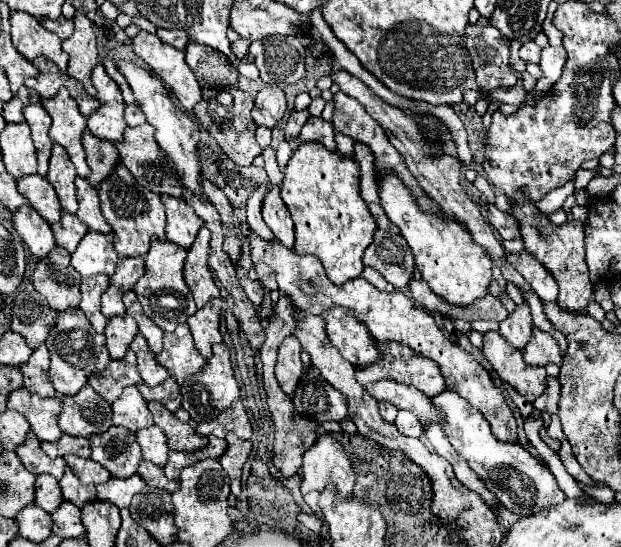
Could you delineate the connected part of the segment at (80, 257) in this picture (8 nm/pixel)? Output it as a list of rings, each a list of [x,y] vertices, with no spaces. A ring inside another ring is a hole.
[[[89,230],[79,242],[79,248],[71,254],[71,264],[81,276],[111,276],[117,268],[117,260],[119,256],[113,248],[113,232],[99,234]]]

